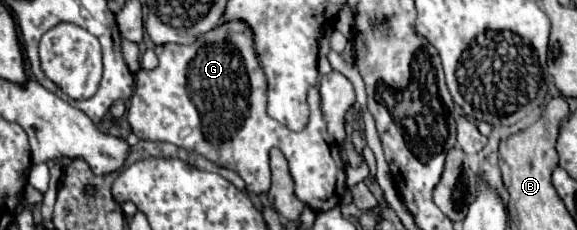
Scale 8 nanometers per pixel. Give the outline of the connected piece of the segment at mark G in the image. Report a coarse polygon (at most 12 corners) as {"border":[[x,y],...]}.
{"border":[[253,29],[157,45],[127,119],[267,193],[283,151],[295,197],[339,205],[345,163],[317,87],[295,133],[267,115]]}

